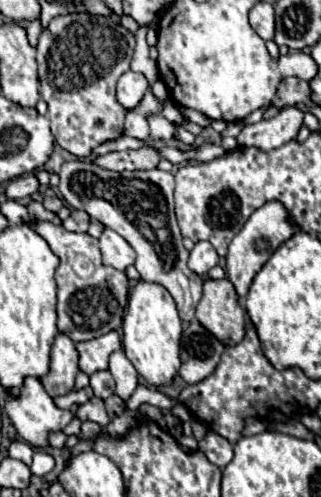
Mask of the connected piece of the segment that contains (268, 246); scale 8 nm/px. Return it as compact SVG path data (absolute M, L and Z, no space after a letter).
M271 201L267 205L263 205L261 209L257 209L249 221L243 225L243 229L233 237L233 241L229 243L229 253L227 253L227 279L233 283L239 299L243 299L253 283L253 277L257 275L257 271L265 265L265 261L275 253L275 249L285 243L297 229L289 223L287 219L287 211L283 209L283 205L279 205L277 201Z

